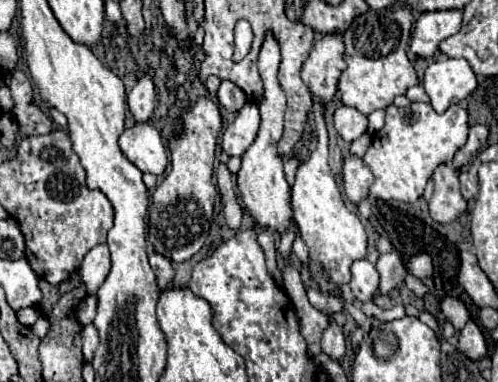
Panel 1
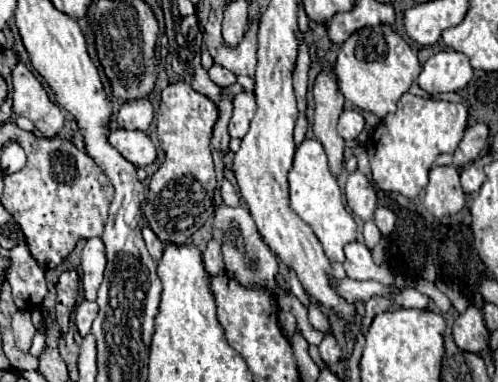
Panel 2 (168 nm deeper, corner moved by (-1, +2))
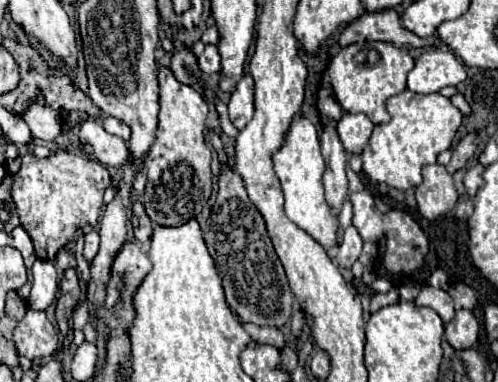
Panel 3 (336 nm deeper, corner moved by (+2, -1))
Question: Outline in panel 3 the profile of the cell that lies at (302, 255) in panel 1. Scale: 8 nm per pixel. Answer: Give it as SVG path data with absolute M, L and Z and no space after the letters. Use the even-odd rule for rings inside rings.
M424 286L424 290L418 294L418 298L414 302L416 302L416 306L428 306L428 308L436 310L444 322L450 322L454 318L452 298L448 296L448 292L440 290L440 288Z

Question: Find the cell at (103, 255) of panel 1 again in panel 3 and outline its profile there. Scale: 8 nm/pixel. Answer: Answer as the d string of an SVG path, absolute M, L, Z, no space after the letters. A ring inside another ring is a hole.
M92 230L84 234L84 256L90 262L98 252L98 230Z

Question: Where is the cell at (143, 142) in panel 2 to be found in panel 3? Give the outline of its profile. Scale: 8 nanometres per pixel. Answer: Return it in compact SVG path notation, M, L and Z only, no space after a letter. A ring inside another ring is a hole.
M84 120L78 124L78 142L92 146L92 158L106 166L124 166L130 158L126 142L108 134L98 120Z

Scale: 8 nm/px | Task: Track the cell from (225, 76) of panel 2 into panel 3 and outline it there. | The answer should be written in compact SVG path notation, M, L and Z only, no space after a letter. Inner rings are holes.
M206 46L204 48L204 52L198 56L198 66L206 74L220 72L220 56L218 56L216 46Z

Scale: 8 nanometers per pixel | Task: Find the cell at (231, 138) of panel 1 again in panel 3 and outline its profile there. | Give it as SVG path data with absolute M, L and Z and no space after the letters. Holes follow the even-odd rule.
M244 74L242 80L238 82L236 92L228 102L228 110L230 120L238 130L242 130L250 122L254 114L254 80L250 74Z

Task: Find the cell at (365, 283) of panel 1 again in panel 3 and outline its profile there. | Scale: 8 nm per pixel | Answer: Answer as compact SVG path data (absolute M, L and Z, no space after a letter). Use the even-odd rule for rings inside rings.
M348 226L344 230L344 238L342 238L342 244L338 250L338 264L350 268L352 262L358 260L360 252L362 252L362 238L354 226Z

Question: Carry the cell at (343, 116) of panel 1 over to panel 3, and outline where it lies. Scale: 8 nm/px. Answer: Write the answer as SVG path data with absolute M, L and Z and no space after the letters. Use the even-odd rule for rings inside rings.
M344 114L342 120L338 120L336 126L336 134L344 144L344 150L348 154L360 154L372 134L374 124L370 122L370 118L366 114Z

